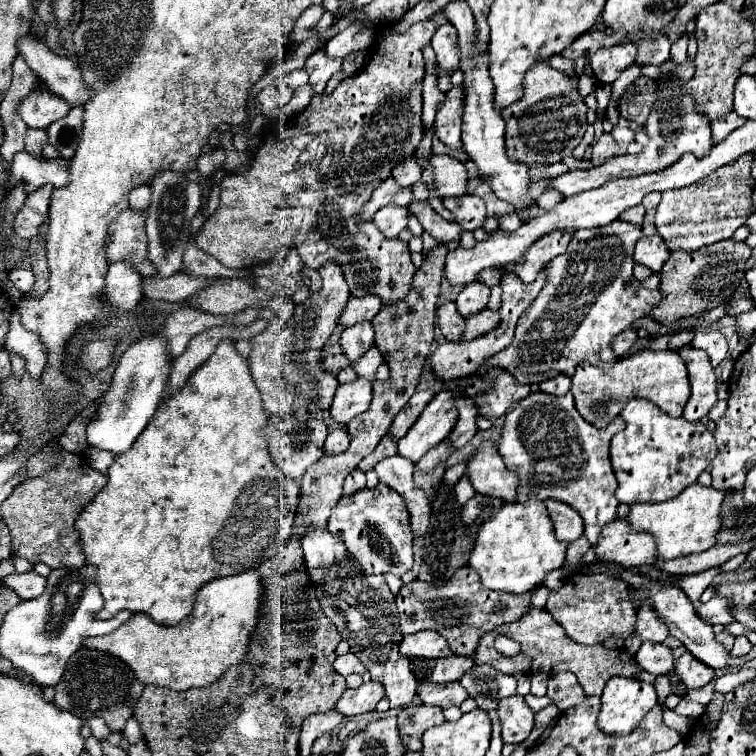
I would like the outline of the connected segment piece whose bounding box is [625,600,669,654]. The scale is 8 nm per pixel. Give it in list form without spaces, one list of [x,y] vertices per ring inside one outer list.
[[[643,600],[637,612],[637,630],[631,638],[625,640],[625,648],[635,654],[639,646],[649,640],[649,642],[663,642],[669,636],[667,626],[655,616],[655,608],[651,608],[651,600]]]

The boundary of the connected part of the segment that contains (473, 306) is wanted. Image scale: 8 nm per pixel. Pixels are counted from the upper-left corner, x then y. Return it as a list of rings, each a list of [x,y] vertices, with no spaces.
[[[471,282],[459,292],[455,304],[457,304],[457,312],[463,318],[467,318],[467,316],[487,308],[487,302],[489,302],[489,286],[481,284],[481,282]]]

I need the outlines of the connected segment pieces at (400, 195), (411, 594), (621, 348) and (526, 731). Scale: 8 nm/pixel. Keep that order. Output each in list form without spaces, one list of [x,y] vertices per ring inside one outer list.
[[[389,176],[387,180],[383,180],[377,186],[377,190],[371,196],[371,200],[363,206],[361,214],[355,220],[371,220],[375,216],[375,212],[379,208],[383,208],[385,204],[389,204],[389,202],[395,202],[399,206],[407,206],[411,202],[411,198],[413,198],[413,186],[411,188],[403,188],[403,186],[395,184],[393,176]]]
[[[465,566],[459,568],[445,586],[423,584],[421,580],[405,584],[397,594],[395,602],[403,634],[437,630],[449,642],[449,648],[455,654],[471,658],[475,656],[475,650],[483,634],[495,630],[499,624],[511,624],[511,620],[519,620],[519,616],[527,614],[527,608],[531,608],[531,594],[491,592],[483,588],[479,574],[473,568]]]
[[[627,328],[625,332],[621,332],[621,334],[613,340],[615,354],[617,354],[619,358],[625,358],[625,356],[629,354],[629,348],[635,344],[637,338],[639,338],[639,336],[637,336],[637,330],[635,330],[635,328]]]
[[[509,696],[499,702],[499,718],[503,726],[503,742],[521,744],[531,734],[535,712],[525,704],[523,696]]]

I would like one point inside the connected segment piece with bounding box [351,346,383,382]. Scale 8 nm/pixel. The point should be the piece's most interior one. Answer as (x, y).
(365, 367)

